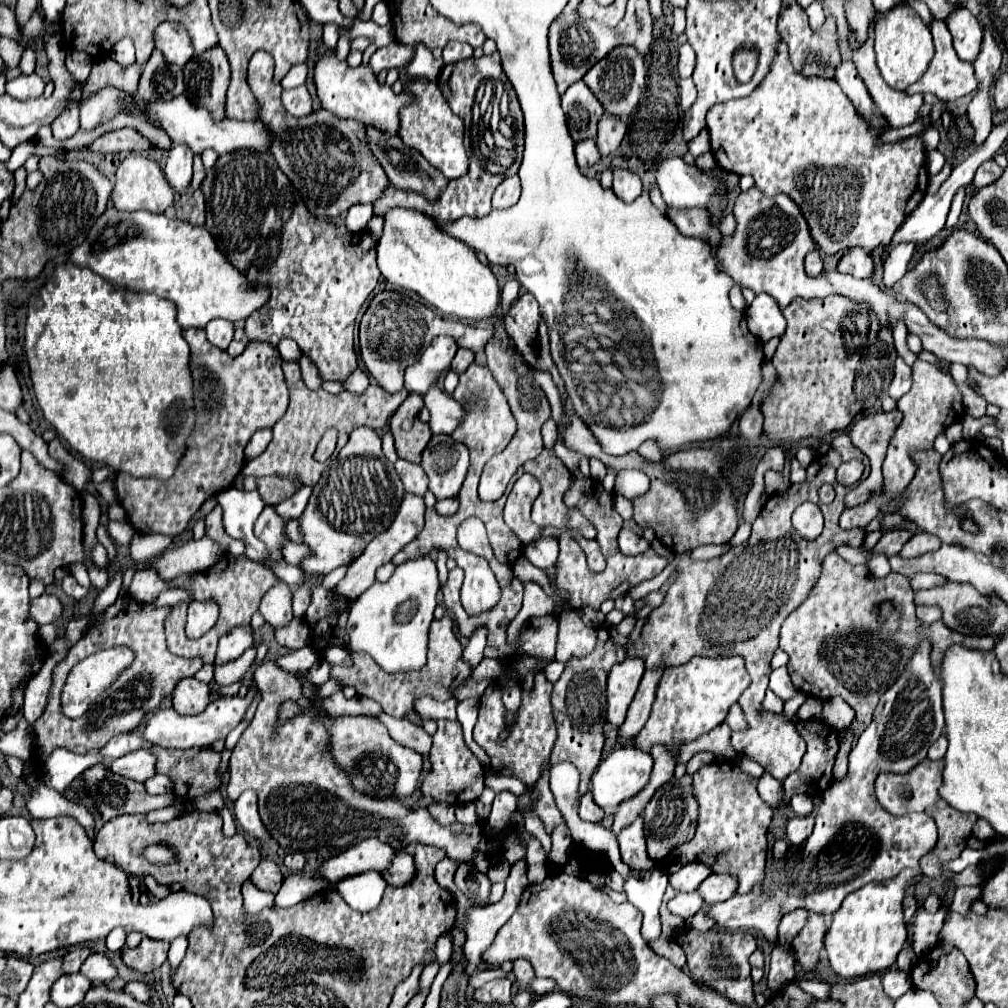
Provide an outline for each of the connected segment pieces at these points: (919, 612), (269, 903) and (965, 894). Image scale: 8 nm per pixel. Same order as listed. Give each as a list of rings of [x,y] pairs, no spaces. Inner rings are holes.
[[[916,605],[916,617],[924,625],[930,625],[942,617],[942,611],[936,605]]]
[[[250,879],[244,881],[242,895],[244,895],[244,909],[246,909],[246,913],[256,915],[264,907],[274,907],[274,895],[266,893],[266,891],[260,891],[258,887],[254,887],[254,883]]]
[[[960,887],[960,889],[956,889],[952,905],[950,905],[950,911],[960,913],[960,915],[968,915],[972,903],[978,901],[980,895],[982,895],[980,887]]]

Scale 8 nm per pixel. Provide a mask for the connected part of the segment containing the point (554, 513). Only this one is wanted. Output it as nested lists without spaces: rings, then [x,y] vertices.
[[[544,449],[534,461],[528,461],[528,463],[520,467],[516,472],[516,480],[525,473],[530,473],[534,477],[538,477],[538,481],[542,485],[542,493],[538,495],[532,507],[533,522],[538,527],[552,526],[560,527],[560,529],[578,530],[584,537],[588,537],[588,539],[594,539],[596,537],[594,525],[588,519],[584,519],[584,515],[578,509],[572,509],[564,505],[562,495],[564,495],[564,491],[570,485],[570,471],[566,469],[566,465],[552,451]]]

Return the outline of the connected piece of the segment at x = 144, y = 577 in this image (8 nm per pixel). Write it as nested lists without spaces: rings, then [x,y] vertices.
[[[138,569],[130,585],[130,597],[138,603],[152,603],[166,589],[168,581],[160,579],[152,569]]]

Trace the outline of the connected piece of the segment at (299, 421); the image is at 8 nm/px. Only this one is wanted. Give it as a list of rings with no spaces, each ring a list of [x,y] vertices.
[[[284,361],[282,363],[282,371],[290,389],[290,405],[286,415],[272,427],[272,441],[266,447],[266,451],[262,455],[258,455],[256,459],[246,461],[242,475],[248,477],[262,477],[262,475],[278,475],[278,477],[294,477],[296,481],[300,481],[302,485],[306,483],[316,483],[318,477],[322,475],[322,471],[326,469],[326,463],[318,463],[312,459],[316,445],[320,441],[320,437],[324,435],[326,429],[336,427],[338,429],[338,447],[336,451],[340,451],[350,433],[358,427],[370,427],[374,431],[382,431],[386,427],[386,423],[390,421],[390,417],[394,415],[394,411],[400,407],[400,403],[408,397],[406,389],[398,391],[398,393],[388,393],[386,389],[382,389],[378,383],[370,383],[368,391],[364,395],[352,395],[348,391],[342,391],[338,395],[330,395],[326,391],[310,391],[300,375],[300,367],[296,361]]]

